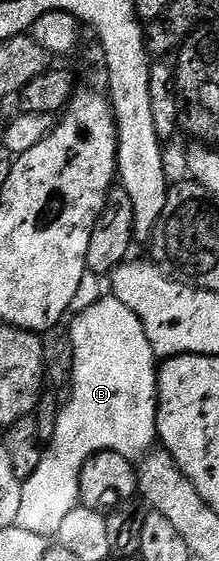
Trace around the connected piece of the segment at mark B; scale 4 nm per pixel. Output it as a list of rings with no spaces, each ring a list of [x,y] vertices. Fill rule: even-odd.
[[[104,296],[97,300],[97,304],[93,304],[93,308],[85,308],[85,312],[74,315],[70,322],[71,396],[55,422],[51,443],[46,443],[37,472],[23,479],[21,513],[17,516],[17,524],[25,528],[25,532],[37,532],[48,536],[58,535],[65,516],[69,516],[69,512],[73,512],[73,508],[80,505],[81,468],[85,468],[90,458],[100,450],[112,450],[126,458],[139,460],[151,453],[159,436],[157,355],[151,347],[151,341],[145,334],[145,328],[137,312],[133,312],[133,308],[125,308],[125,304],[121,304],[121,300],[113,296]]]

